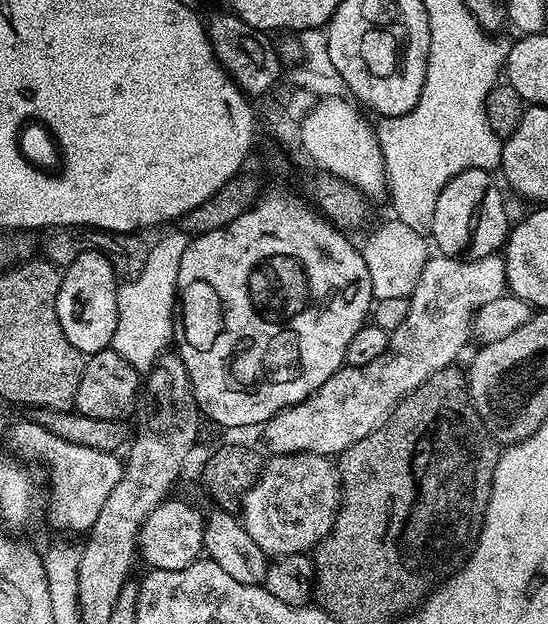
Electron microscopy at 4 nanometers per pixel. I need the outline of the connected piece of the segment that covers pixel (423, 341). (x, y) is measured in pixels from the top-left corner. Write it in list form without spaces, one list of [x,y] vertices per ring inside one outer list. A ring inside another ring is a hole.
[[[441,254],[431,255],[424,266],[424,274],[420,274],[420,282],[416,282],[416,290],[408,297],[407,317],[390,333],[388,350],[384,350],[376,362],[368,362],[368,366],[363,368],[343,366],[306,400],[293,404],[266,421],[264,431],[266,444],[271,448],[269,451],[274,454],[311,452],[334,458],[348,446],[360,442],[360,438],[372,434],[372,430],[381,426],[396,405],[416,390],[416,386],[457,361],[454,359],[465,350],[466,343],[471,343],[476,310],[492,302],[492,298],[500,298],[506,291],[506,262],[501,255],[485,256],[479,260],[453,260]]]

